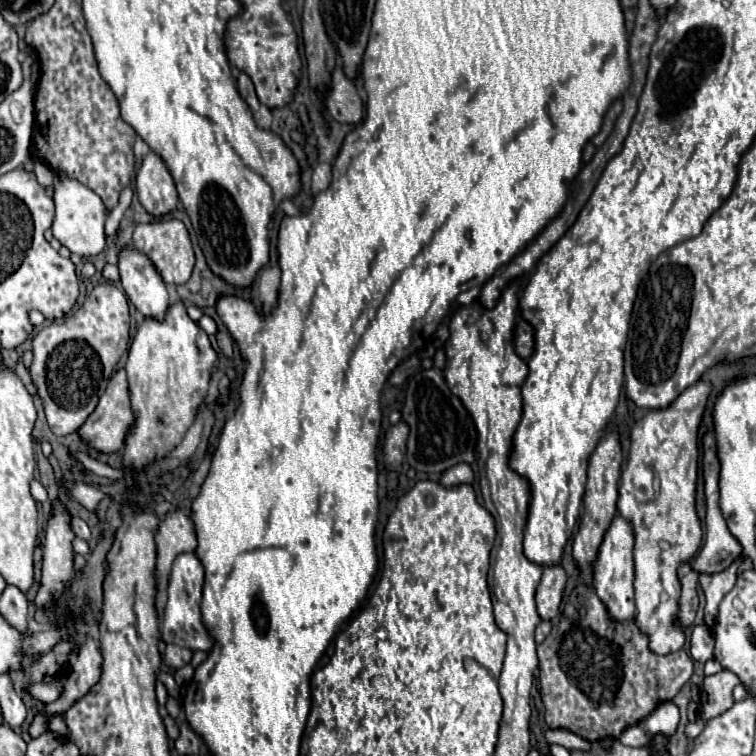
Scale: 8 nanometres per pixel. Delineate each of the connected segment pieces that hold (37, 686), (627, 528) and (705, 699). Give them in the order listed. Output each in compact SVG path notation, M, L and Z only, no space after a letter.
M49 681L49 683L27 683L25 691L37 699L39 703L53 703L63 695L63 683L61 681Z
M617 515L609 529L605 531L605 537L599 545L597 557L593 561L593 587L599 595L599 599L605 603L607 611L617 621L631 621L635 617L635 601L633 601L633 581L635 581L635 565L633 565L633 527L627 519Z
M721 671L717 675L705 677L703 689L701 689L701 709L699 715L693 723L687 723L685 727L685 735L695 739L703 727L705 721L719 717L721 713L725 713L735 701L733 701L733 687L739 685L737 675L731 675L731 671Z

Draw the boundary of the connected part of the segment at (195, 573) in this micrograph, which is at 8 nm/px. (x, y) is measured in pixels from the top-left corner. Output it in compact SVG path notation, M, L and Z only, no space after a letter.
M181 553L171 569L171 579L169 579L169 601L165 607L163 623L161 623L161 639L165 643L175 643L181 647L187 647L191 651L209 651L213 647L213 637L203 625L201 619L201 589L203 589L203 565L195 553Z

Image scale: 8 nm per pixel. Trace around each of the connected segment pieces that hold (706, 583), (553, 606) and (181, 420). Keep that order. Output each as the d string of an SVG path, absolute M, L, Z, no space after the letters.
M735 561L729 569L725 569L725 571L721 571L721 573L701 575L701 577L699 577L701 589L703 589L705 599L707 599L707 603L705 603L705 625L707 625L707 627L713 627L721 599L723 599L723 597L733 589L733 585L735 585L737 567L739 567L737 563L739 563L739 561Z
M561 565L557 567L545 567L543 569L543 577L541 583L537 587L537 613L541 615L543 621L549 621L557 615L559 611L559 603L563 597L563 589L565 589L565 571Z
M181 301L169 305L163 321L145 317L143 323L139 323L125 365L131 387L131 407L135 411L135 425L129 431L123 453L125 465L143 469L149 461L161 459L175 449L207 397L215 359L217 353L207 333L189 319Z

